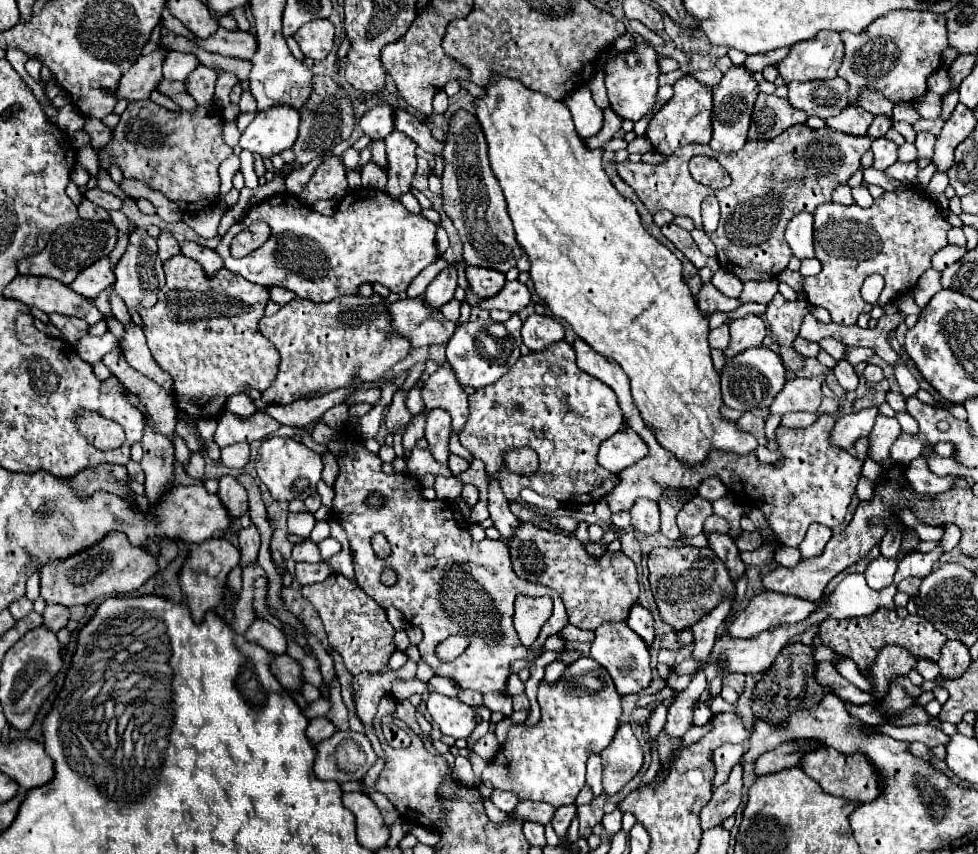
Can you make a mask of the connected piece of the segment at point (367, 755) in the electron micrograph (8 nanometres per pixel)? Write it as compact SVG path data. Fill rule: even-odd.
M336 731L334 737L330 737L318 745L314 773L320 781L338 781L338 783L360 781L360 779L364 779L366 771L372 767L374 761L376 761L376 753L366 735L356 733L356 731ZM346 741L352 741L364 753L364 765L352 773L346 773L338 761L338 745L342 745Z

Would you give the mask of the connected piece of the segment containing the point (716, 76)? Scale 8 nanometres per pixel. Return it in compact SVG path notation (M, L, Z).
M712 67L712 69L706 69L706 71L694 71L692 77L696 77L696 81L700 81L706 87L714 87L716 81L722 79L722 73L720 73L718 67Z

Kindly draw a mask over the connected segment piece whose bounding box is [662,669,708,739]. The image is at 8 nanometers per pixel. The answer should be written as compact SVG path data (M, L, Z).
M698 669L696 677L688 685L688 689L678 693L676 703L668 709L668 721L666 721L664 729L662 729L666 735L678 739L678 737L682 737L692 727L692 707L700 699L700 695L706 689L706 685L708 683L706 683L704 671Z

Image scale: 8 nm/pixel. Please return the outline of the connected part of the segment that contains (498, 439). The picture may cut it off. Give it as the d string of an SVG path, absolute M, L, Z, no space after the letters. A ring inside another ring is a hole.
M558 341L558 343L548 345L548 347L542 349L542 351L532 351L532 353L528 353L528 355L522 355L522 357L510 367L510 371L508 371L504 377L500 377L496 383L492 383L492 385L488 385L488 387L476 389L476 393L470 395L470 417L468 417L468 423L466 423L464 431L460 433L460 443L472 453L472 457L480 459L480 461L486 465L488 475L492 475L492 479L496 479L496 481L500 483L500 489L502 489L502 493L506 495L508 501L518 501L518 499L520 499L520 491L522 491L524 487L530 487L530 489L534 489L538 495L550 495L550 497L558 499L558 501L564 503L564 505L578 507L578 505L584 505L584 503L596 503L596 501L604 499L604 495L608 495L608 493L620 483L620 477L618 477L616 473L612 473L612 471L608 471L608 469L604 469L604 467L598 465L596 455L598 455L600 443L606 441L608 437L612 437L612 435L622 427L622 423L624 423L624 417L622 417L620 405L616 403L616 393L614 393L608 385L600 383L600 379L590 377L588 373L580 371L580 369L576 367L576 357L574 357L572 347L570 347L566 341ZM512 447L530 447L530 449L534 449L534 451L538 453L538 459L540 459L538 469L536 469L534 473L530 473L530 475L518 475L518 473L510 471L510 469L504 465L504 453L510 451Z

